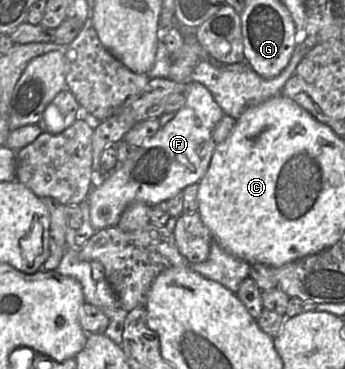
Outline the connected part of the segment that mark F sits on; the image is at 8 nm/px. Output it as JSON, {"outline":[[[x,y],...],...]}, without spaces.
{"outline":[[[190,80],[185,81],[185,83],[186,90],[184,91],[184,95],[186,102],[177,111],[176,116],[161,127],[154,136],[146,140],[130,159],[118,164],[114,170],[103,178],[96,177],[96,184],[86,199],[90,205],[91,225],[96,231],[116,226],[121,214],[130,203],[141,201],[148,205],[155,205],[168,201],[187,186],[199,183],[206,173],[216,147],[216,143],[212,138],[212,131],[224,116],[224,112],[204,85]]]}

